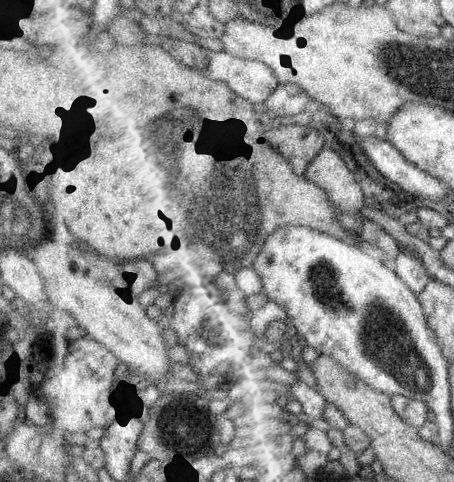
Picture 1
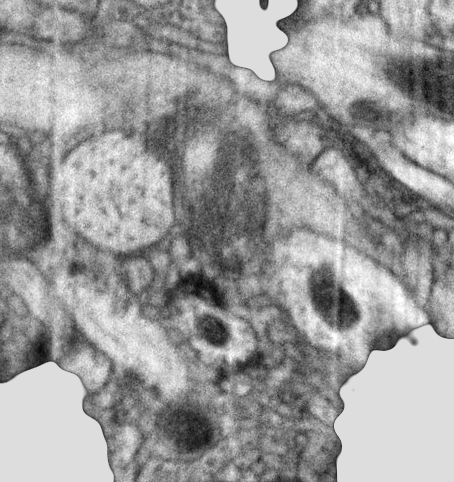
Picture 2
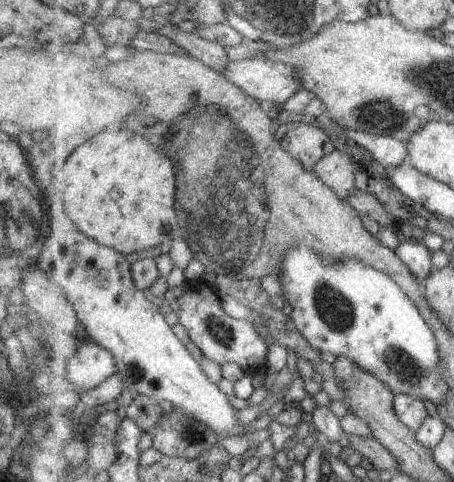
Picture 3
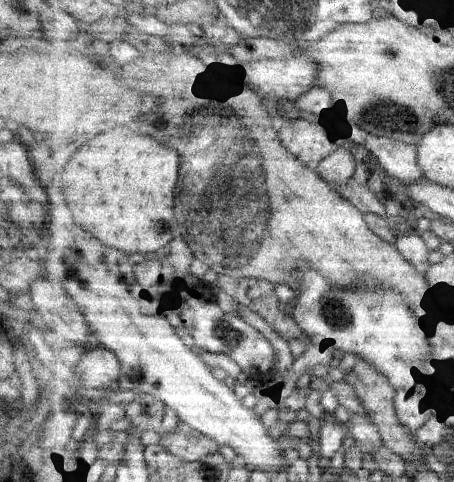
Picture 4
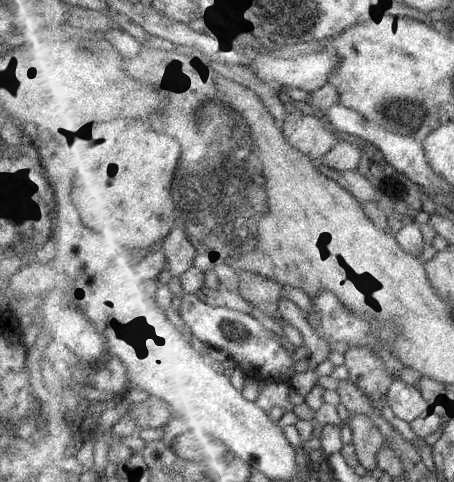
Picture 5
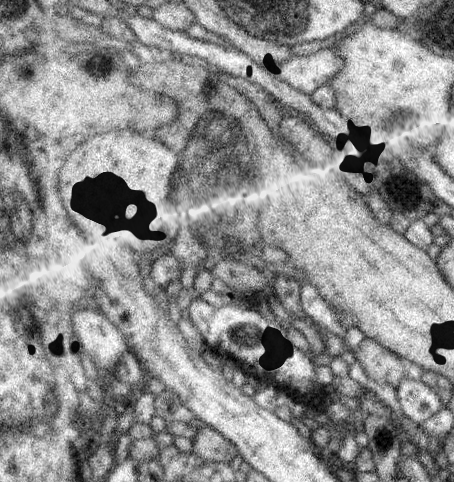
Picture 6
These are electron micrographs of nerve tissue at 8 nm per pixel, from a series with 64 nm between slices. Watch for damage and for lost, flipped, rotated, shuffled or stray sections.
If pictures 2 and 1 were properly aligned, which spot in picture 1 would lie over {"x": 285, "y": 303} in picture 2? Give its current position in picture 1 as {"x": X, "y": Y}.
{"x": 285, "y": 301}

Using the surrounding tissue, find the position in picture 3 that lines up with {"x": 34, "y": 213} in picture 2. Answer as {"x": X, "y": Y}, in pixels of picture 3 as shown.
{"x": 34, "y": 210}

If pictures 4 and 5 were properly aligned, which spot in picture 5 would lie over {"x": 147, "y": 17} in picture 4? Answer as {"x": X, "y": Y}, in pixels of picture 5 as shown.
{"x": 142, "y": 9}

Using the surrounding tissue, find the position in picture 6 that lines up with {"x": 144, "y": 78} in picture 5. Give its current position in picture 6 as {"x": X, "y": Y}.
{"x": 141, "y": 88}

